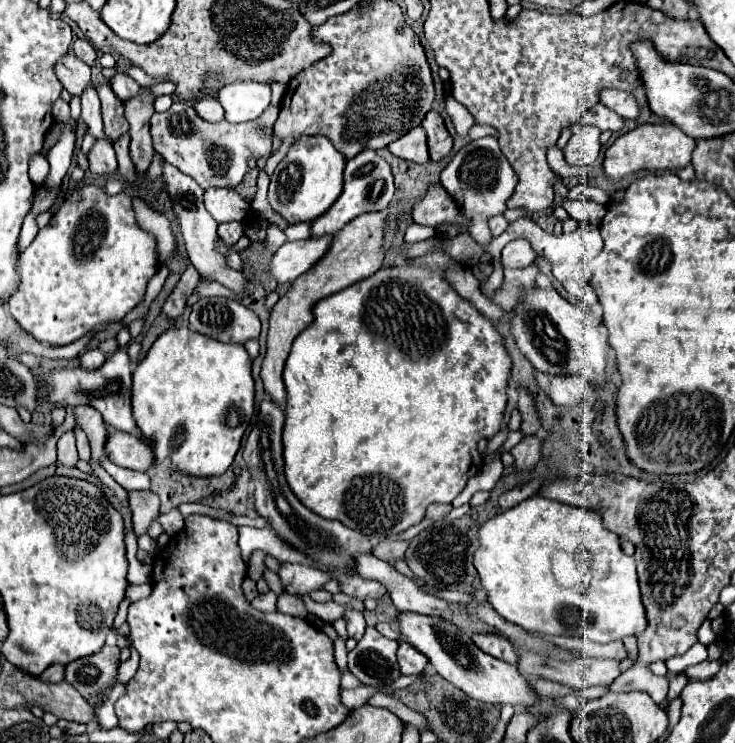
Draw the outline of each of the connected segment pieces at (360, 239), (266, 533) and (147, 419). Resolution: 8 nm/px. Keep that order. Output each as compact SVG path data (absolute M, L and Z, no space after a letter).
M387 210L381 212L367 212L355 220L347 223L347 228L343 228L343 232L339 232L339 236L333 236L333 242L327 250L327 254L313 264L303 276L299 276L289 290L279 298L279 302L275 304L275 308L271 310L271 320L269 320L269 336L267 336L267 354L263 360L263 368L261 368L261 378L265 384L265 392L271 392L271 398L285 408L285 384L283 384L283 368L285 368L285 360L289 356L291 344L297 338L297 334L301 334L311 322L313 322L313 304L319 302L325 296L331 296L363 278L369 278L371 274L375 274L381 264L383 258L387 254L383 236L385 236L385 228L387 228Z
M239 526L238 532L241 556L247 566L253 550L263 550L265 554L275 556L279 562L299 562L299 564L315 566L309 558L301 556L301 552L297 552L289 544L281 542L279 536L275 536L275 532L271 528L259 530L259 528L251 528L251 526Z
M169 328L153 342L133 372L131 406L133 420L141 436L145 440L149 438L157 464L169 458L171 464L187 476L219 476L231 466L253 416L255 392L251 358L241 344L219 344L189 328Z

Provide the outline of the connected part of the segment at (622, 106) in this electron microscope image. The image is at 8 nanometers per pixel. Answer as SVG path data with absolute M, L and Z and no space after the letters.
M603 90L601 92L601 104L617 112L621 118L627 120L637 120L639 118L639 106L637 100L631 92L621 92L621 90Z

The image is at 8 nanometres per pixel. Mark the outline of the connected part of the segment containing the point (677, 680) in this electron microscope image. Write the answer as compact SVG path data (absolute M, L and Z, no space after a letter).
M684 672L680 673L675 678L671 679L669 682L669 689L666 698L663 700L663 702L659 705L659 707L663 710L666 709L668 703L678 698L683 688L687 685L688 678L685 675Z

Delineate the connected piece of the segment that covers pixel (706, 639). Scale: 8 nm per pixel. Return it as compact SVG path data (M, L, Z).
M705 620L705 622L701 624L701 628L697 630L697 638L699 638L699 642L705 644L705 646L709 646L709 644L715 642L717 634L711 630L711 622L709 622L709 620Z

